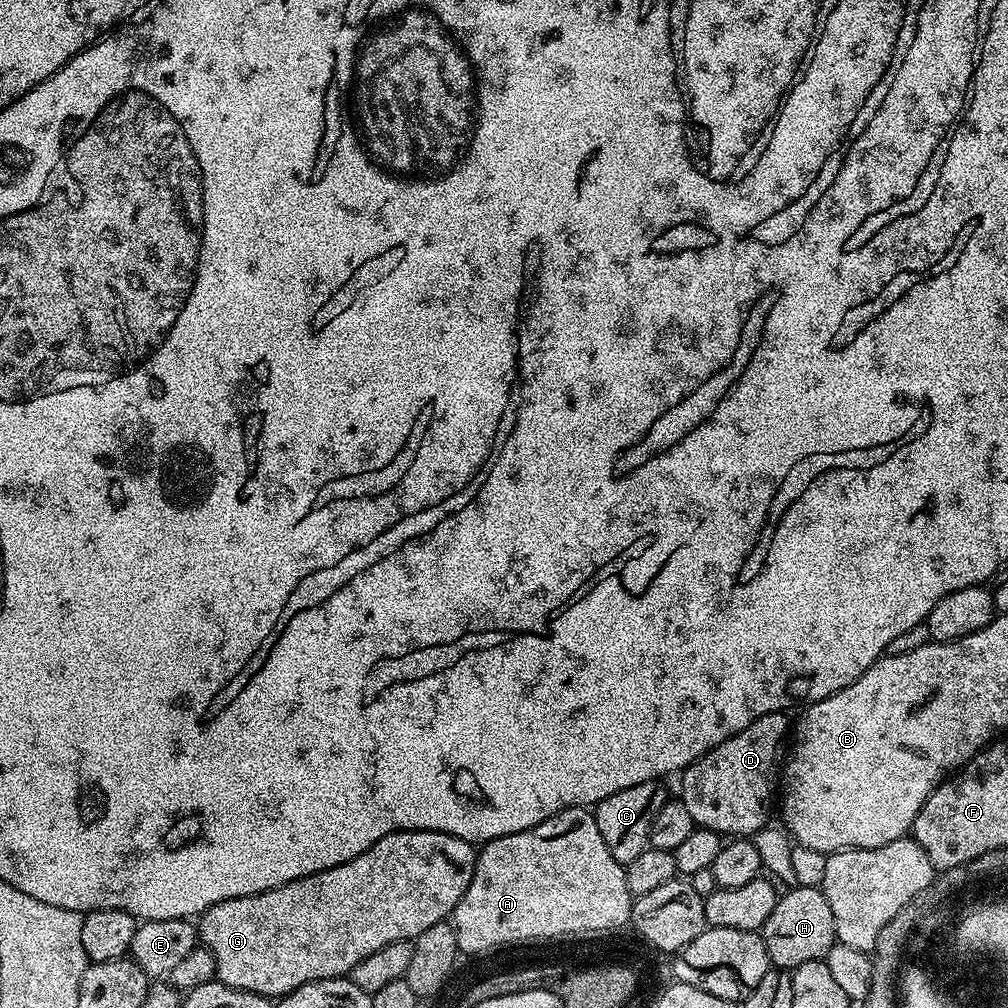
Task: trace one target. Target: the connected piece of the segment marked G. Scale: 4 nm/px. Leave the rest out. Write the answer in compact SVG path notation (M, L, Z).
M430 830L391 832L350 862L262 894L230 898L210 906L199 917L198 940L216 962L216 979L243 992L279 998L315 980L344 978L374 950L382 950L390 942L415 941L430 926L447 921L470 886L476 853L473 841L450 834Z

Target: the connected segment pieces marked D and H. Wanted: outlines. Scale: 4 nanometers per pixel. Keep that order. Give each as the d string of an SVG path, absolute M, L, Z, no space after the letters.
M784 712L762 714L762 718L750 722L746 730L726 738L726 742L714 746L714 750L710 750L679 773L678 799L686 806L686 810L690 810L690 818L695 827L708 828L711 832L720 833L724 838L752 838L758 830L769 827L768 815L774 812L772 787L775 784L777 787L778 784L778 765L781 763L782 749L785 747L784 735L787 732L789 735L790 732L790 720L788 724L786 717Z
M792 886L788 892L779 897L770 910L770 918L766 918L762 929L764 945L768 951L769 961L777 969L791 970L802 966L802 962L814 962L824 959L830 946L838 943L834 914L830 914L830 902L826 902L823 891L819 887L806 888Z

